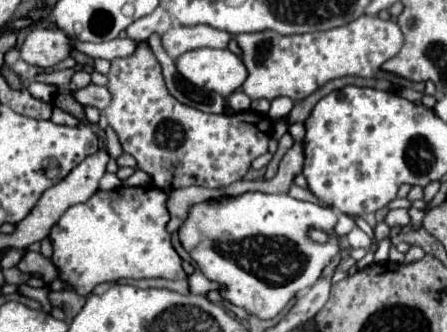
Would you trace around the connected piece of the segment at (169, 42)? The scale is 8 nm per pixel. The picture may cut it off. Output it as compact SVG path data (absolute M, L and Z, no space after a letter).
M195 25L195 27L173 27L171 31L161 35L161 43L169 57L179 57L185 51L199 49L199 47L217 47L225 49L231 35L209 25Z

